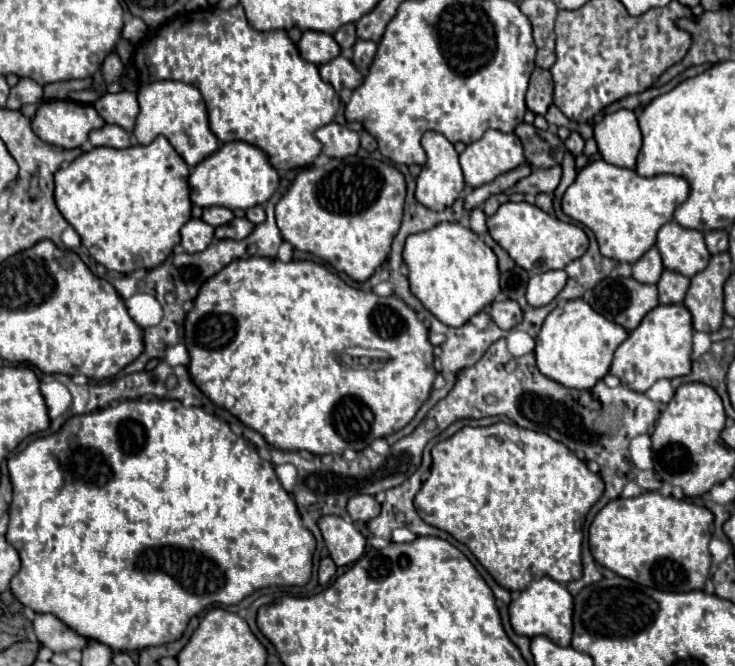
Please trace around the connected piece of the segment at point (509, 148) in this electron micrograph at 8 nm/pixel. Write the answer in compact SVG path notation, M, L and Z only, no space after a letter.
M488 130L480 140L466 146L460 154L460 166L468 186L476 188L492 182L496 176L524 164L522 144L514 134Z

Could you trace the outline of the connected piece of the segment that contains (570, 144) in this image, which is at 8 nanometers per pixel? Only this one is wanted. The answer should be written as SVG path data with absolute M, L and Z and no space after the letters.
M570 132L570 136L566 138L566 148L568 148L574 156L580 156L580 154L582 154L582 148L584 148L584 138L582 138L578 132Z

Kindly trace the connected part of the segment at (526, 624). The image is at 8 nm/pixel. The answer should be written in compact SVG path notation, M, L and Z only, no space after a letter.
M544 576L540 580L532 580L526 590L520 592L516 600L510 602L510 624L516 634L534 638L546 636L558 646L568 646L572 638L572 596L566 586L554 582L552 578Z

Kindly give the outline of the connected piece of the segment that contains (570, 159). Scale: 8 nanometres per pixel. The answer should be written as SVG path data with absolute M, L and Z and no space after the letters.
M566 152L566 158L564 158L564 162L562 162L562 170L564 170L564 176L562 176L558 188L554 190L554 198L558 198L558 200L564 196L566 188L568 188L568 186L574 182L574 178L576 178L576 164L574 164L574 156L572 156L570 152Z

